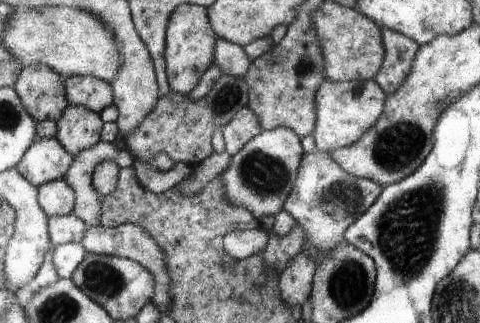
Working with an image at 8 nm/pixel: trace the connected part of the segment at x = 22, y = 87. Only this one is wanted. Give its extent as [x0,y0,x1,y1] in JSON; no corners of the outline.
[16,63,71,123]

